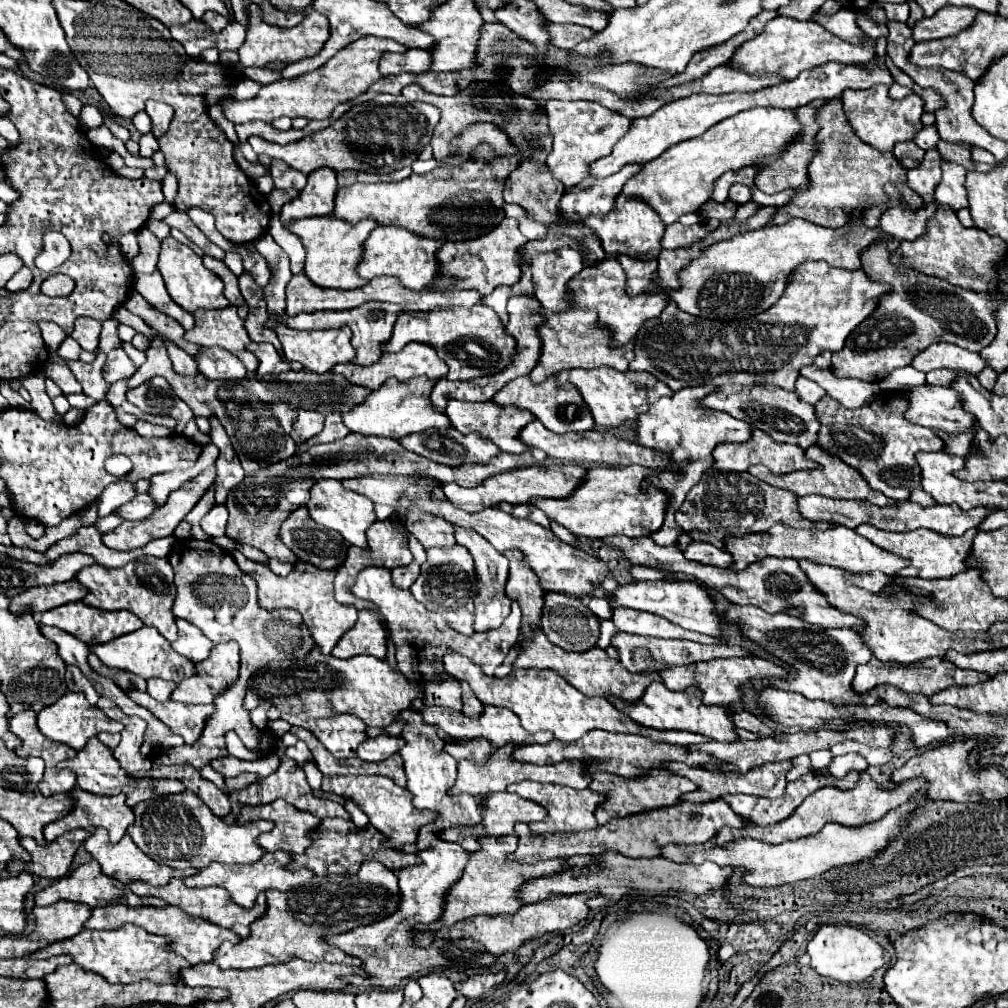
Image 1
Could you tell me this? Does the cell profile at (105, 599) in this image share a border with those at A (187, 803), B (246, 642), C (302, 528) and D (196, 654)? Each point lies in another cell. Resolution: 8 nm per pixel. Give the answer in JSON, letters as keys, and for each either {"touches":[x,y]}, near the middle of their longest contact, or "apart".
{"A":"apart","B":{"touches":[175,587]},"C":"apart","D":{"touches":[177,631]}}

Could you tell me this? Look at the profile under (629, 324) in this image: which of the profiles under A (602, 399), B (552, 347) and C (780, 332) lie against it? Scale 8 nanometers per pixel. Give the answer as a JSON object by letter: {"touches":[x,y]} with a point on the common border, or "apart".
{"A":"apart","B":{"touches":[602,325]},"C":{"touches":[649,319]}}

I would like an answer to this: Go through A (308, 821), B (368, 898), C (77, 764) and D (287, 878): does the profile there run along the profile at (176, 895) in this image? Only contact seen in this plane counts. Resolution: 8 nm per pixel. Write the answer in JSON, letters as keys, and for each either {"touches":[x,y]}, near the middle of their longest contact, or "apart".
{"A":"apart","B":{"touches":[258,918]},"C":"apart","D":{"touches":[225,892]}}

